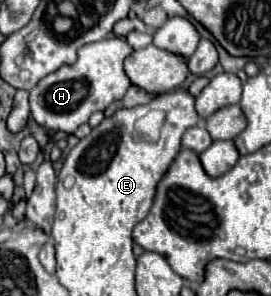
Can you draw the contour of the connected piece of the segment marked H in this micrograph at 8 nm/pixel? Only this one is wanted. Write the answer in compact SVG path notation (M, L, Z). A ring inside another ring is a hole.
M107 37L97 43L89 43L79 49L73 65L63 65L59 71L43 77L31 89L31 115L33 119L51 131L73 133L81 123L87 123L95 111L105 111L111 103L123 99L131 81L125 75L123 61L131 55L133 47L123 37Z

